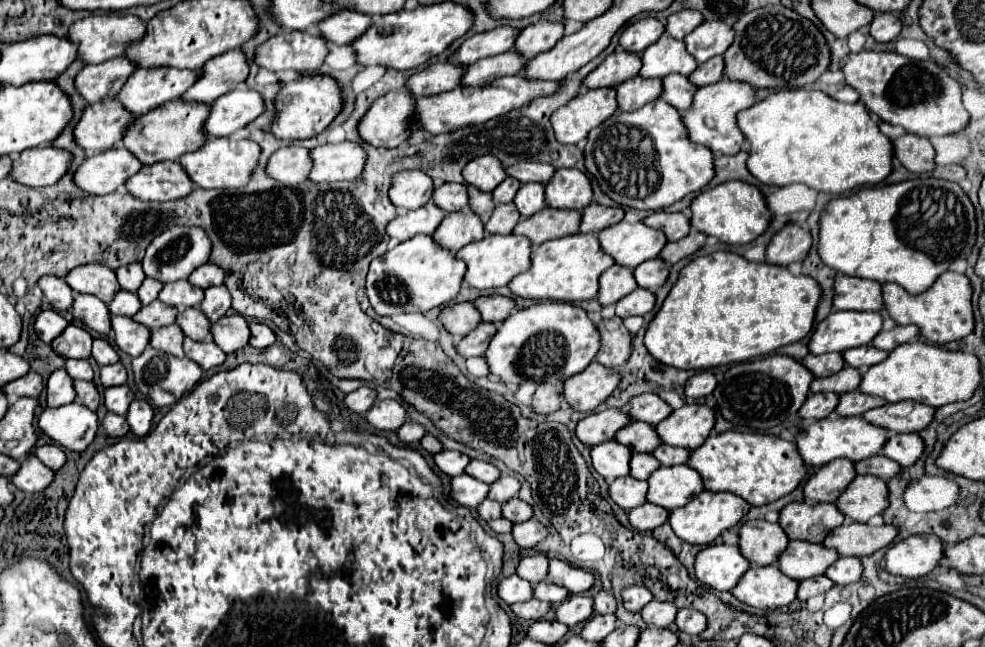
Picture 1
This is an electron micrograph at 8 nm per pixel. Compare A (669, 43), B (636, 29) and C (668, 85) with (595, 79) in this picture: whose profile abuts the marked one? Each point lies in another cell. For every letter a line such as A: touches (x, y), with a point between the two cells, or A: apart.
A: touches (640, 65)
B: touches (630, 51)
C: apart

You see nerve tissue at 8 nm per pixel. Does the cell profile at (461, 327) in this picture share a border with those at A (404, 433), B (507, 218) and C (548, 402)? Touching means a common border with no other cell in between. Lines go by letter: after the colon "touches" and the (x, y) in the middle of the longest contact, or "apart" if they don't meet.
A: apart
B: apart
C: apart

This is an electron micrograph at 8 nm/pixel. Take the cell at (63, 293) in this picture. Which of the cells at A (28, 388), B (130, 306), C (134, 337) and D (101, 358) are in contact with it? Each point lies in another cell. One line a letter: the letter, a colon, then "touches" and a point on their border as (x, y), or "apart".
A: apart
B: apart
C: apart
D: apart

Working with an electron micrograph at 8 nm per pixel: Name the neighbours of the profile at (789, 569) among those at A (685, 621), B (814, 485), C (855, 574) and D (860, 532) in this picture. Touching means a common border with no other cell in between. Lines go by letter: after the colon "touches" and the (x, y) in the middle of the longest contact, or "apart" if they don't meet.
A: apart
B: apart
C: touches (830, 565)
D: touches (830, 548)

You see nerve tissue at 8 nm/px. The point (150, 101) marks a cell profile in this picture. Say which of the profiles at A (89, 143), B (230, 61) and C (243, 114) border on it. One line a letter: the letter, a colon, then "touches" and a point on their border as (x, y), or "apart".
A: touches (124, 107)
B: touches (190, 85)
C: apart

